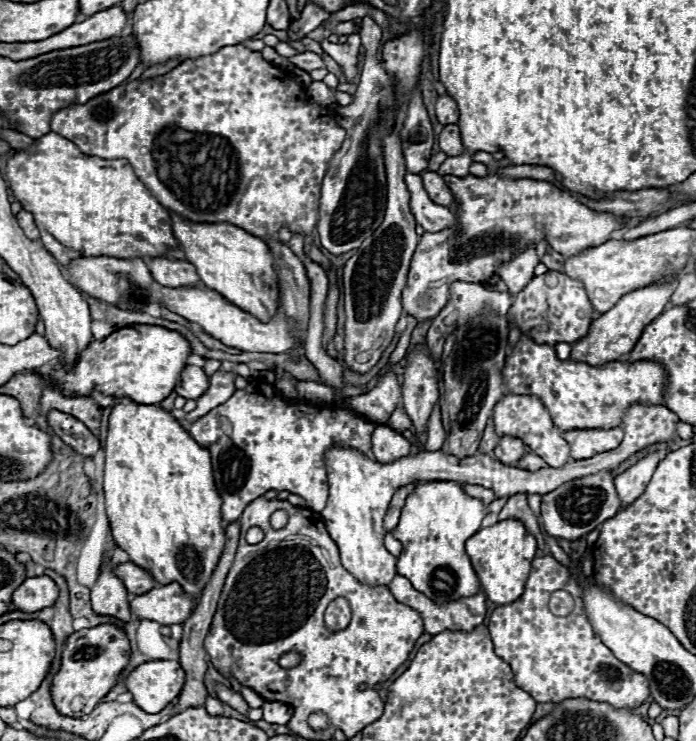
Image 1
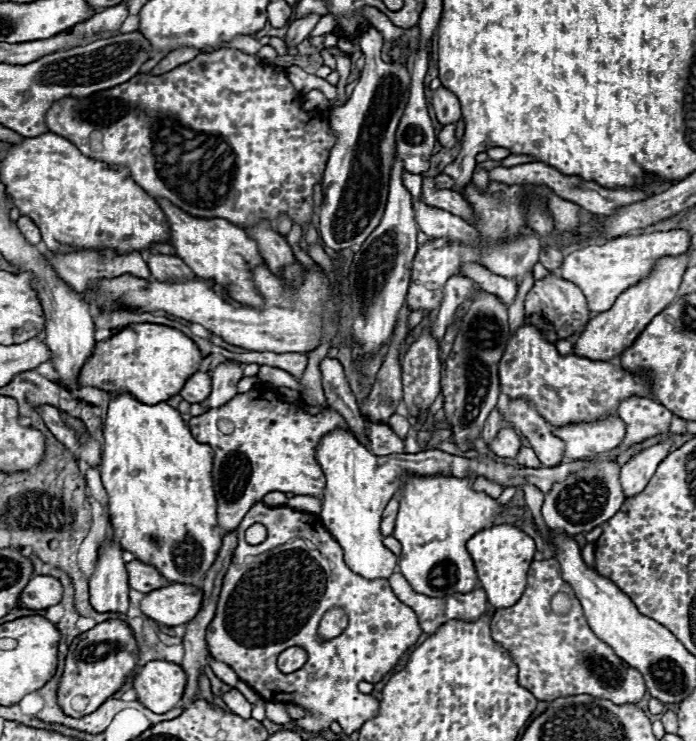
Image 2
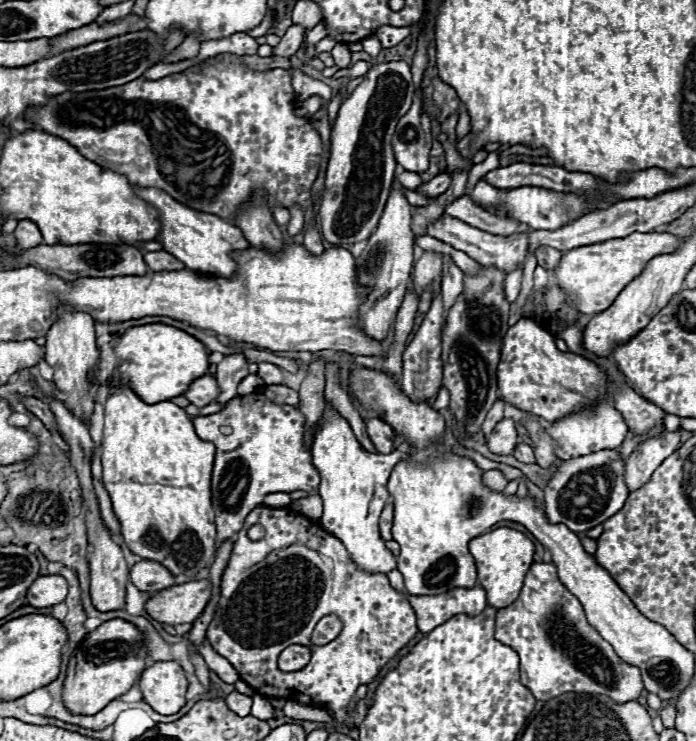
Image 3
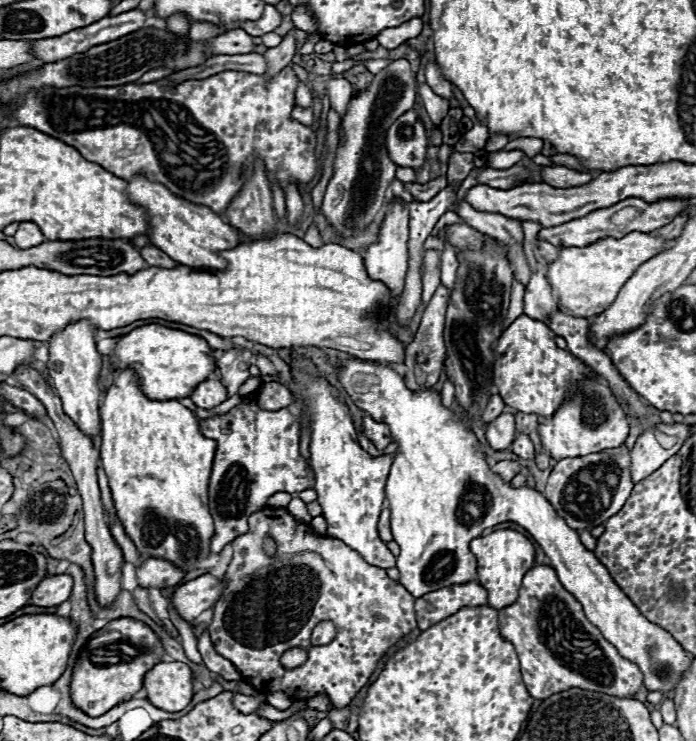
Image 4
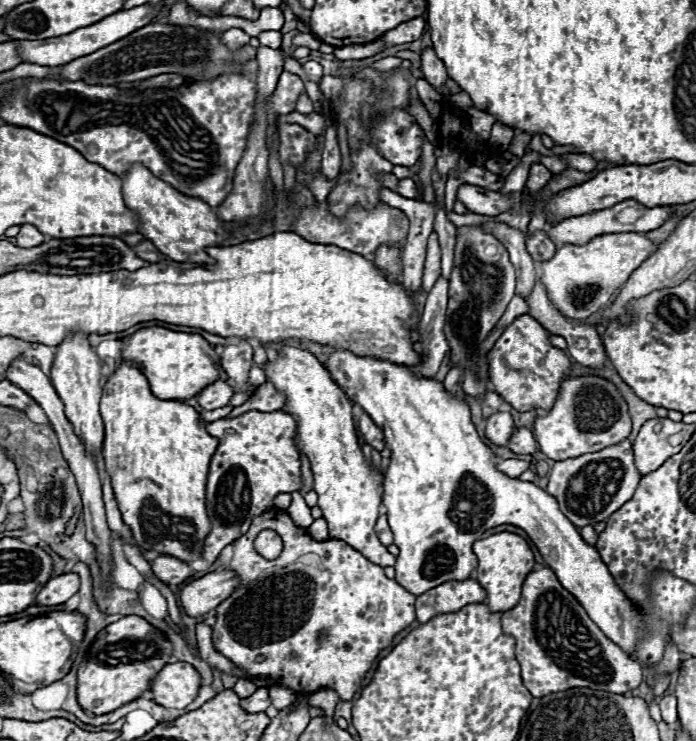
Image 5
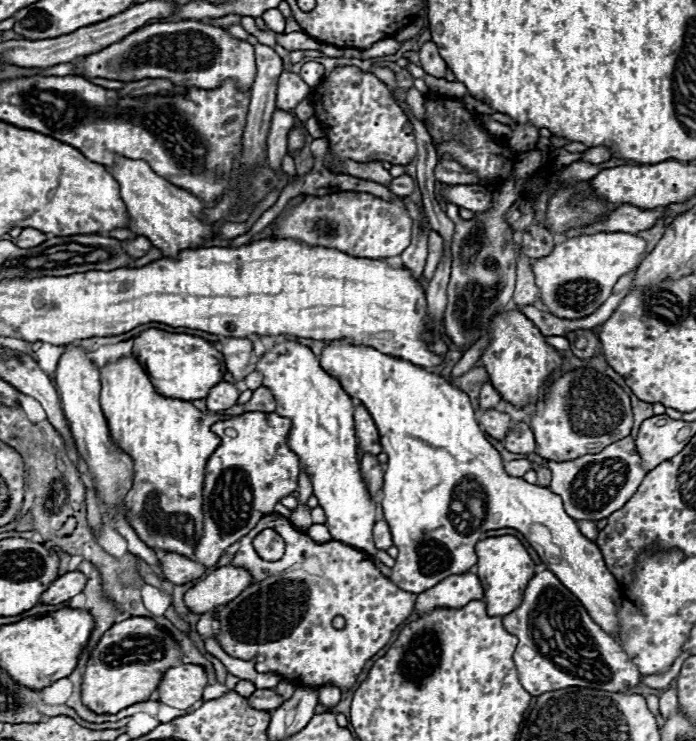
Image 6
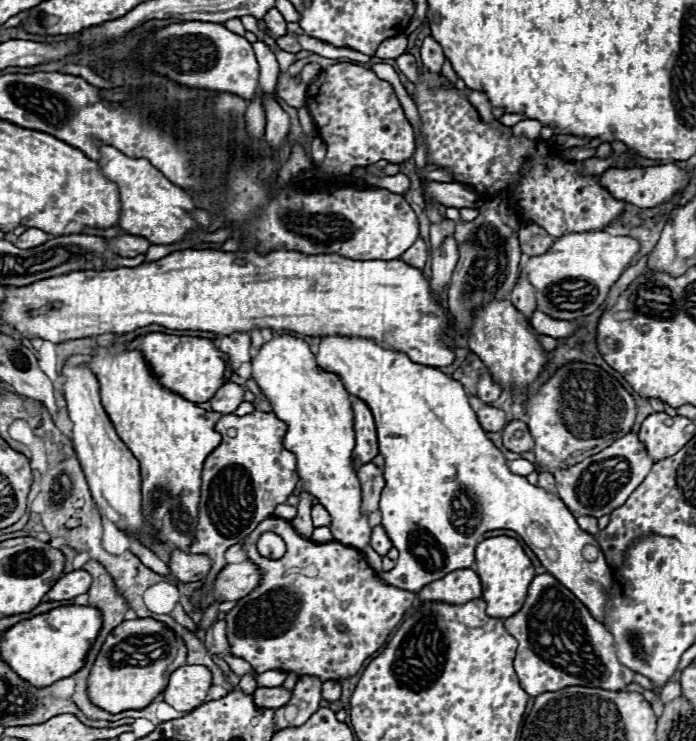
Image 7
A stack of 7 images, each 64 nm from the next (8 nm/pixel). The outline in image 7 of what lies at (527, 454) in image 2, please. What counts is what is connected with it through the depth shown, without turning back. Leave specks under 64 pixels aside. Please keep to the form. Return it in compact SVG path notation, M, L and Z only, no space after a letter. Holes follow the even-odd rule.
M512 420L506 424L504 434L502 434L502 442L512 452L528 452L534 446L530 430L528 430L526 422L522 422L522 420Z

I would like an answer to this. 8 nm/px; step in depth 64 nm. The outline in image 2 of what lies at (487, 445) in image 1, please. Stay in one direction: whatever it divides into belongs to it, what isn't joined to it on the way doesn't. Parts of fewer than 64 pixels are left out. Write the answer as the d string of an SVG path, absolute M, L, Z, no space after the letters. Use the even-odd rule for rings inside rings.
M494 408L492 414L488 416L486 424L484 424L484 430L482 430L482 438L486 440L486 444L490 444L490 442L494 440L494 436L496 436L498 430L500 430L500 426L502 426L502 416L500 416L500 410Z

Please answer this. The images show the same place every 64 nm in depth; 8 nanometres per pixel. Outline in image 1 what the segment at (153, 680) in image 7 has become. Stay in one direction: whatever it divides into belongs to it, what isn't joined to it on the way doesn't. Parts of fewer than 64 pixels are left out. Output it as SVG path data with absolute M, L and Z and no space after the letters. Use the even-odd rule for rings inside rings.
M100 624L88 630L74 632L64 646L60 672L52 680L52 702L60 714L80 718L90 714L102 698L116 686L118 676L130 662L130 642L122 628Z

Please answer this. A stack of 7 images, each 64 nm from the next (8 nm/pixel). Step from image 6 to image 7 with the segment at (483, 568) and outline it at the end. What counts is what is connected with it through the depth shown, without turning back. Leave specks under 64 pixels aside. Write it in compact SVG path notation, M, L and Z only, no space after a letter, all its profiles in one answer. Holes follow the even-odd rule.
M508 536L486 538L476 546L476 572L482 580L482 598L488 602L488 614L492 618L510 618L516 614L524 606L528 586L536 576L522 546Z

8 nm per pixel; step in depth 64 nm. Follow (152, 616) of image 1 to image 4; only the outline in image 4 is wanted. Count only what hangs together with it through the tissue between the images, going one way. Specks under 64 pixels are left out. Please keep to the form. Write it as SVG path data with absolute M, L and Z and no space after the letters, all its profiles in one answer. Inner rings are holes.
M204 574L196 580L182 584L172 594L172 604L178 610L180 618L192 622L204 610L210 610L224 594L226 582L224 578L216 578L212 574Z

